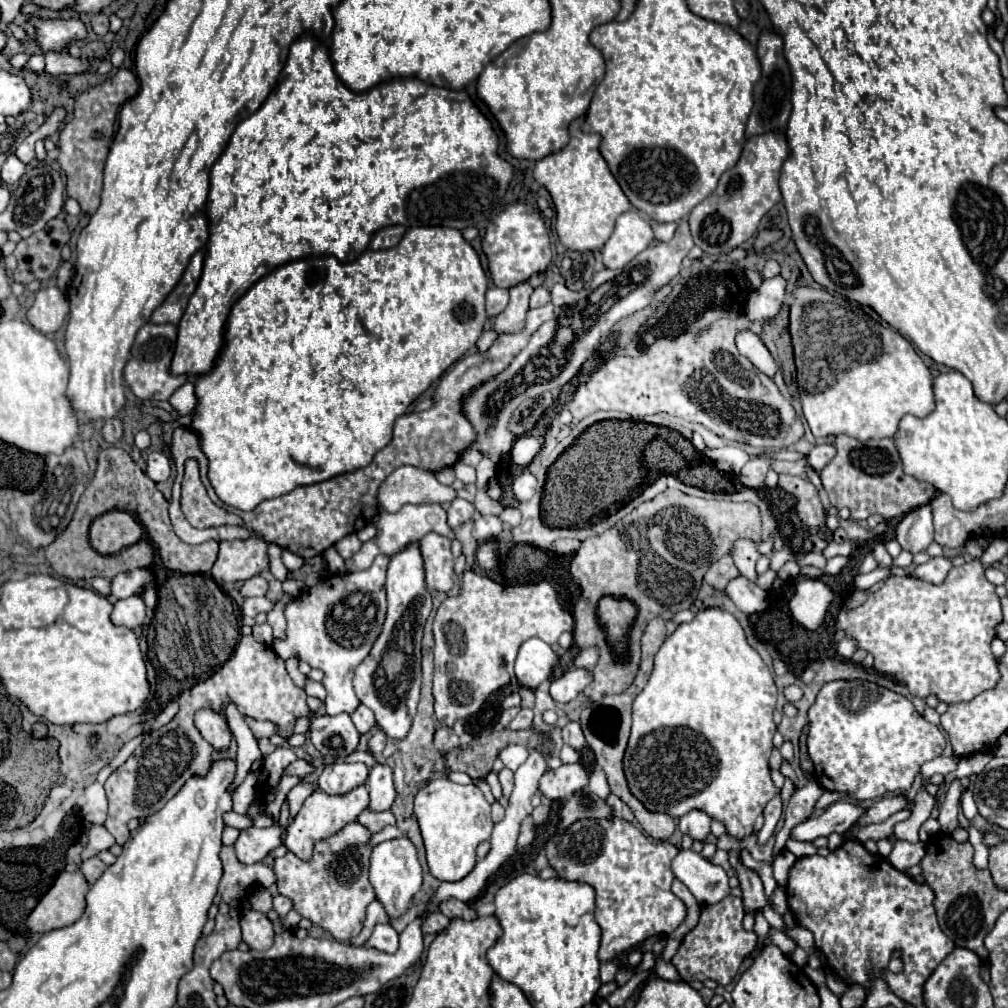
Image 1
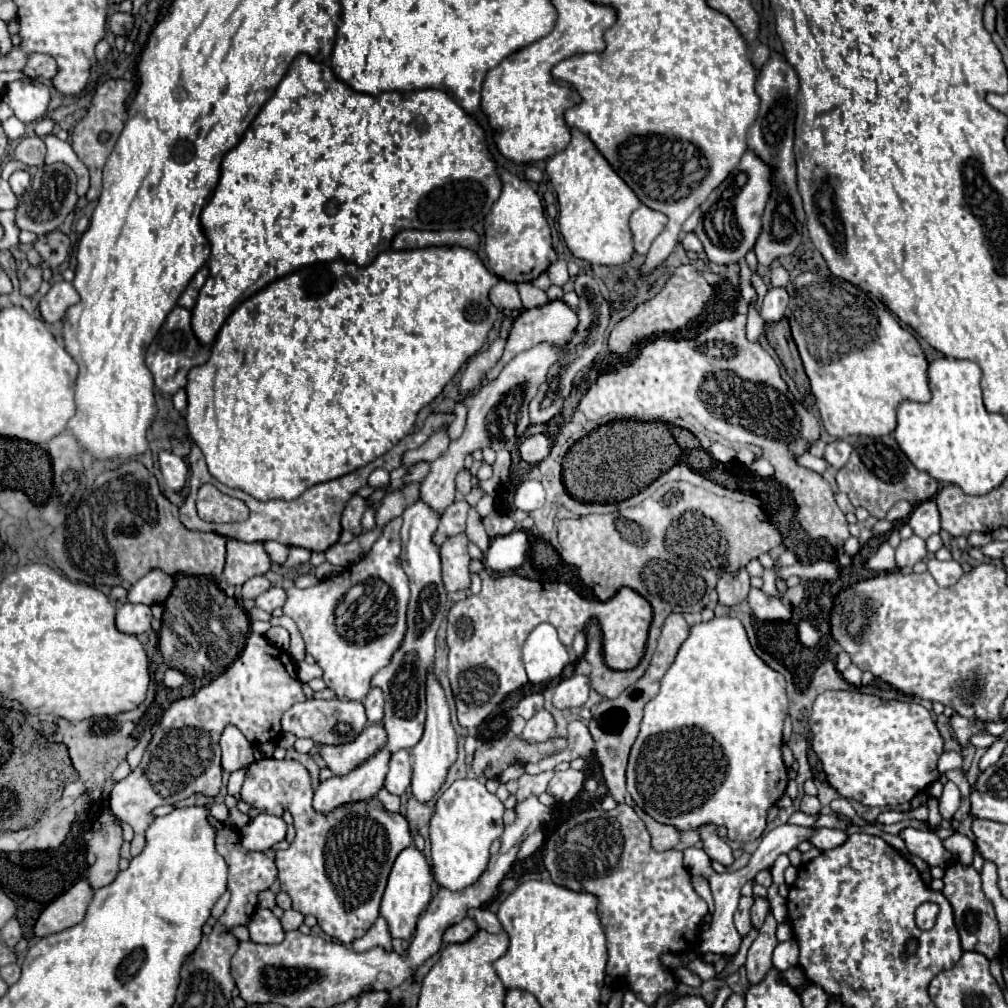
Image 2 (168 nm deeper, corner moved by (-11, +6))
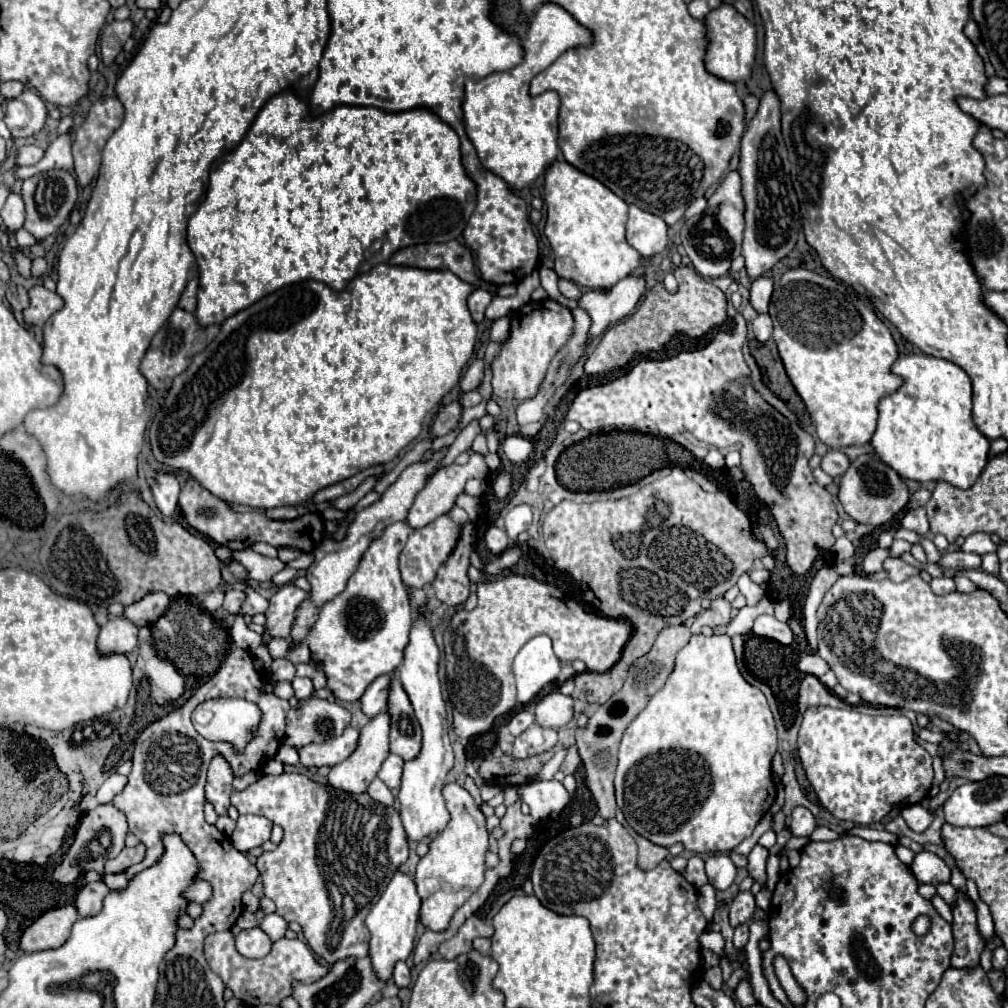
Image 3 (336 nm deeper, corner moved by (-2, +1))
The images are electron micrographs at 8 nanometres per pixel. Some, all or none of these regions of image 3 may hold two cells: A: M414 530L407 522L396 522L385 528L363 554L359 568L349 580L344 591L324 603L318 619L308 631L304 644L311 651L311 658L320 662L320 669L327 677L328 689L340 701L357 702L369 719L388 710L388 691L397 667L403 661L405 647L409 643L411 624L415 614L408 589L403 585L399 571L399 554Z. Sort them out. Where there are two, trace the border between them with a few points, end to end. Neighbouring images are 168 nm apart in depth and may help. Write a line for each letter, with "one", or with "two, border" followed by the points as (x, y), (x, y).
A: two, border (393, 675), (388, 672), (381, 674), (362, 693), (359, 700)

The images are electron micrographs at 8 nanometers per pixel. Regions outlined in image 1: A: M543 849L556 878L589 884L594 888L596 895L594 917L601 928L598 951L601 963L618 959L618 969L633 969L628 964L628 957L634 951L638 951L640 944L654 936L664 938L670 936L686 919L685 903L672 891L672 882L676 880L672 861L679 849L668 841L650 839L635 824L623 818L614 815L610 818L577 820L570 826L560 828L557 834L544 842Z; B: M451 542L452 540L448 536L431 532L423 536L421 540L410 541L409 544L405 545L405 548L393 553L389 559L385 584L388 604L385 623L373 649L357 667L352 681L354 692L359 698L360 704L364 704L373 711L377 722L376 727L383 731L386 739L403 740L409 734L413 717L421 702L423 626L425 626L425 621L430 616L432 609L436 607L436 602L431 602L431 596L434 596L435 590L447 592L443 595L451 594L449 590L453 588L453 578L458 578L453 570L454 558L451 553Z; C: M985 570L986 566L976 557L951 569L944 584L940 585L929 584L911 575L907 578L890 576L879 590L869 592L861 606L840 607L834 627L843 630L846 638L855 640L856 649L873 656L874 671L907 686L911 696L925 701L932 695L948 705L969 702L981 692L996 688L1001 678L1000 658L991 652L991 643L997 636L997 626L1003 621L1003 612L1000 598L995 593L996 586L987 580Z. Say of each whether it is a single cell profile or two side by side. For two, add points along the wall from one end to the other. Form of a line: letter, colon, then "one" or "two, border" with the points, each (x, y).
A: one
B: two, border (418, 540), (423, 560), (425, 585), (433, 592)
C: one

